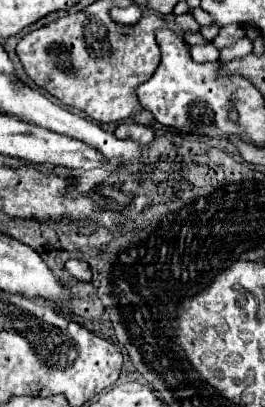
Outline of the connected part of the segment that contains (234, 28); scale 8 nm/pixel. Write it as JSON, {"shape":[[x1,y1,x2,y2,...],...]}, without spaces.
{"shape":[[232,24,232,26,224,26,224,28,220,28,220,32,218,32,218,36,212,40,212,44,214,44,216,48,224,48,224,46,232,44,234,40,242,38,244,34,246,34,244,26,238,26,238,24]]}

